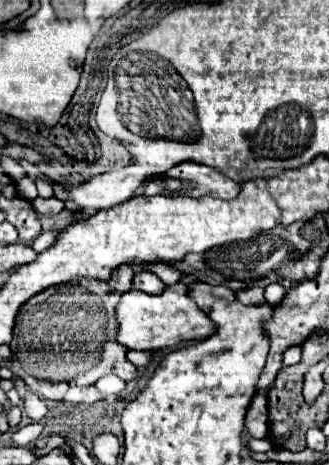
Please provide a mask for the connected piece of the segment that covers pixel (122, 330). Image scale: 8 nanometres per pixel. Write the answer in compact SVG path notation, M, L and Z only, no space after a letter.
M185 284L167 286L161 294L149 296L139 290L129 290L121 296L117 304L117 342L129 350L159 350L159 348L177 348L181 342L203 340L213 334L215 324L207 318L195 302L187 298Z

